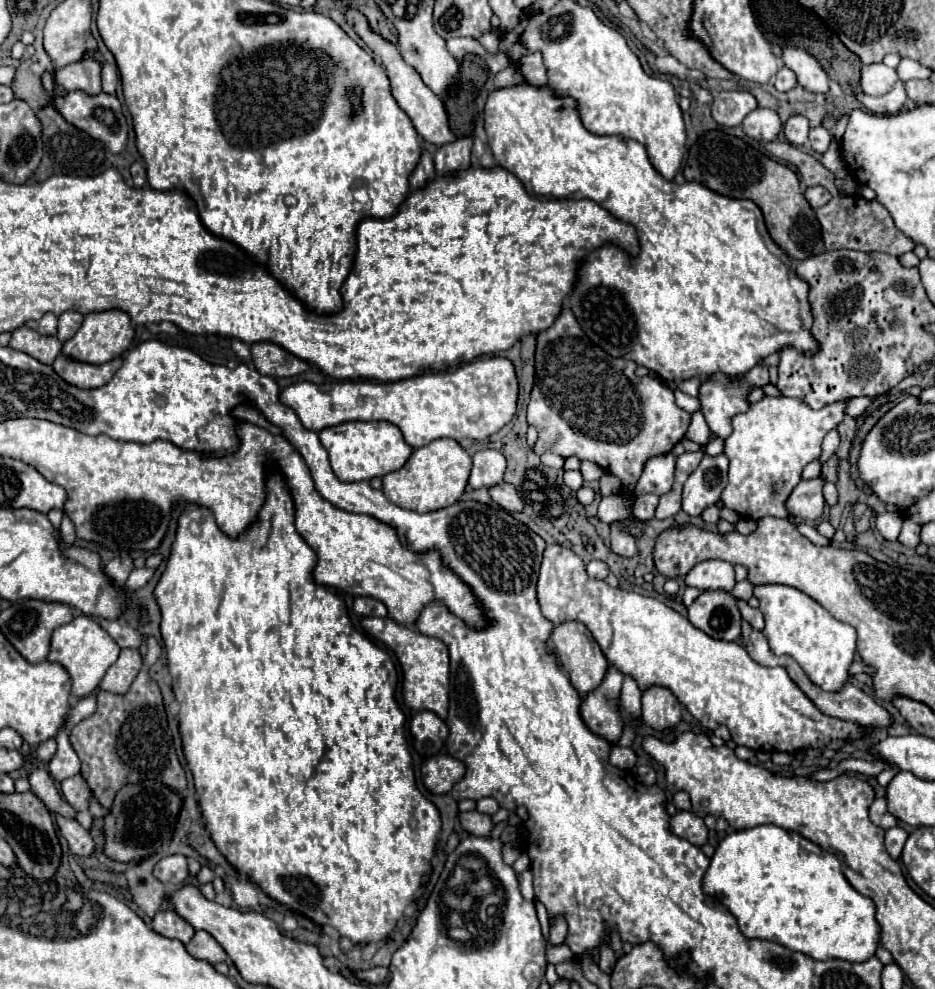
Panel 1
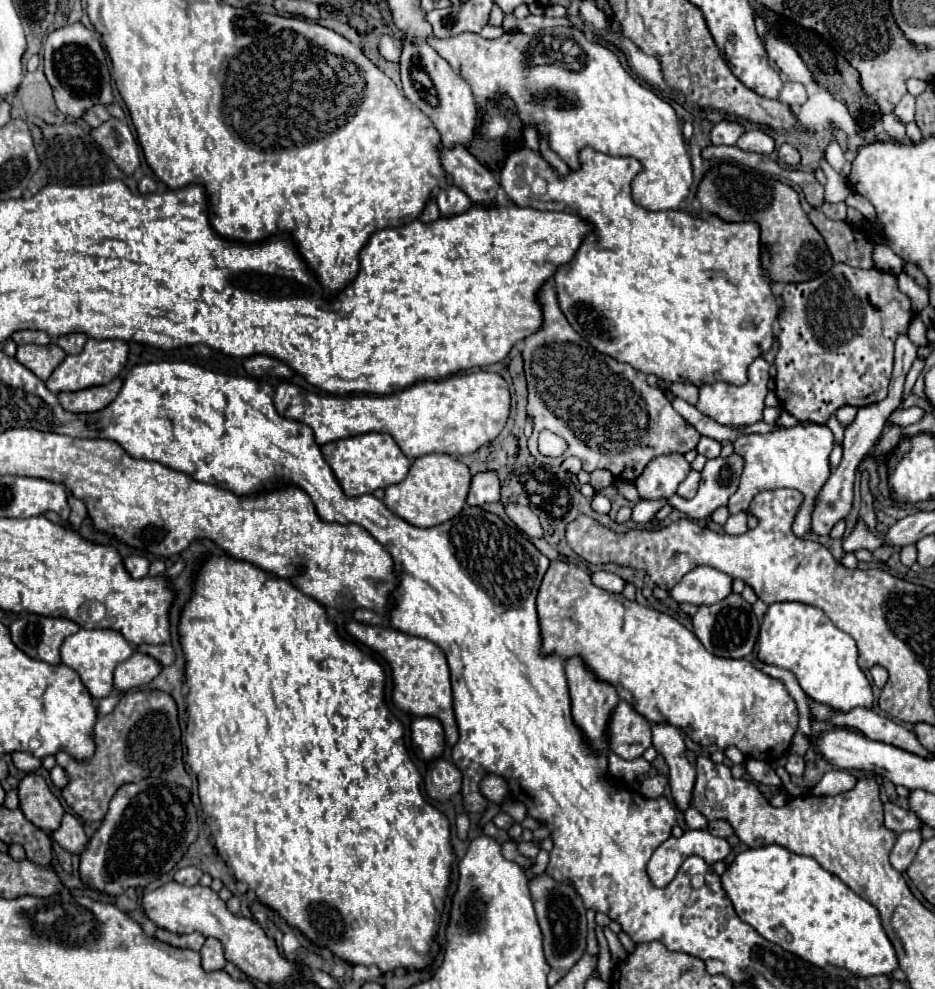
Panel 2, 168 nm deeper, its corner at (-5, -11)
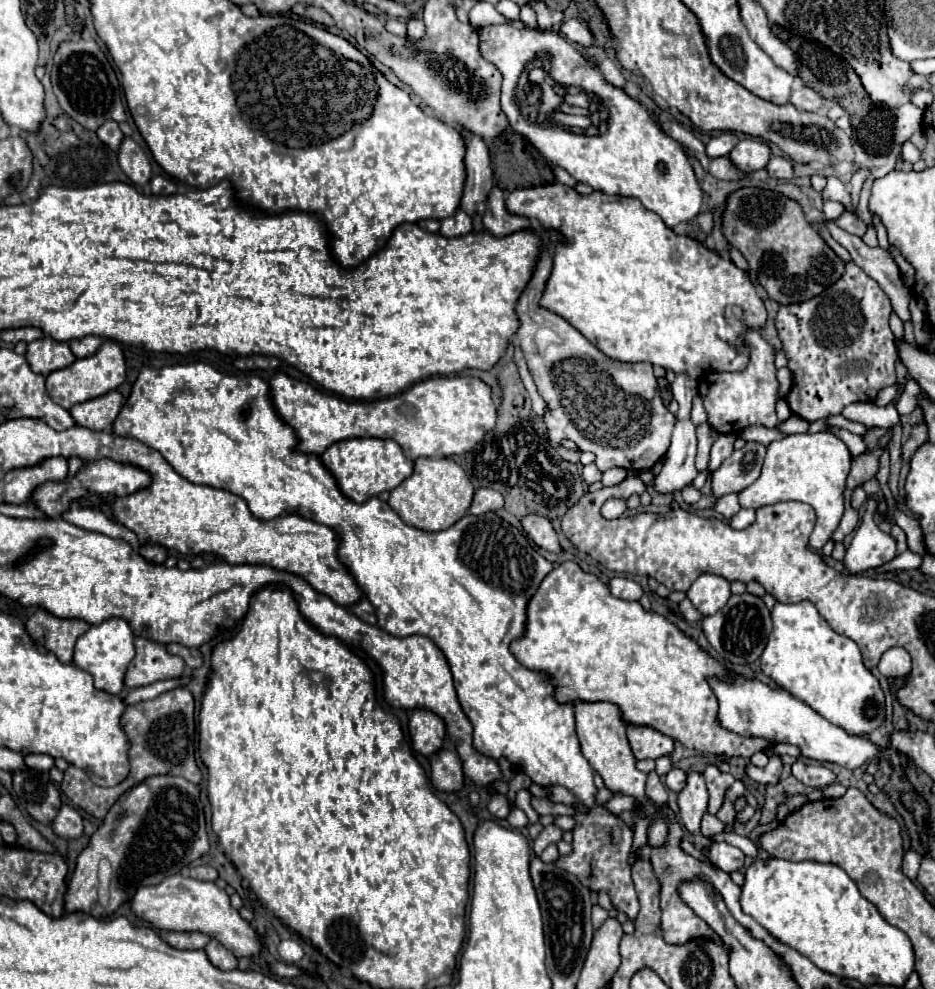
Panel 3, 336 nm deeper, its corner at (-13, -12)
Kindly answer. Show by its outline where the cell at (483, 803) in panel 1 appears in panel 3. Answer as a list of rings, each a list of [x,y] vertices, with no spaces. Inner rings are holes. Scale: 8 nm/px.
[[[513,808],[513,810],[509,812],[509,816],[507,816],[507,822],[509,822],[509,826],[513,826],[513,828],[523,828],[523,826],[527,826],[527,816],[525,816],[523,810]]]

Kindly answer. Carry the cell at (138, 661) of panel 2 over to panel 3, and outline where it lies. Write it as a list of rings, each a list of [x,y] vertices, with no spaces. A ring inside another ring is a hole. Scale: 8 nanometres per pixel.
[[[135,638],[135,650],[137,654],[125,674],[127,688],[139,688],[159,680],[179,678],[185,672],[183,660],[179,656],[171,656],[163,644]]]

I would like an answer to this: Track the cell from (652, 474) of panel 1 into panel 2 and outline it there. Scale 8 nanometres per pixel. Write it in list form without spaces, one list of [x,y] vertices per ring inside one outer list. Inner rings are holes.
[[[681,453],[655,457],[635,481],[641,499],[663,499],[675,495],[679,483],[689,475],[691,467]]]

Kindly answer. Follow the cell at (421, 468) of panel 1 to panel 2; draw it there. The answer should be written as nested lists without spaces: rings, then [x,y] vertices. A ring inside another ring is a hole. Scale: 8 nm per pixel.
[[[423,455],[417,457],[401,483],[385,489],[385,505],[397,517],[405,519],[415,527],[435,527],[453,519],[465,505],[469,493],[471,473],[469,469],[451,455]]]

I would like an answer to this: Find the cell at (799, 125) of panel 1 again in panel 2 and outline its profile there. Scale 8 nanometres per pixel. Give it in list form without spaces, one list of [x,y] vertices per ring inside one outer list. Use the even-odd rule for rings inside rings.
[[[787,143],[779,147],[777,155],[779,155],[779,163],[785,163],[785,165],[799,165],[799,161],[801,161],[799,151],[793,145],[787,145]]]

